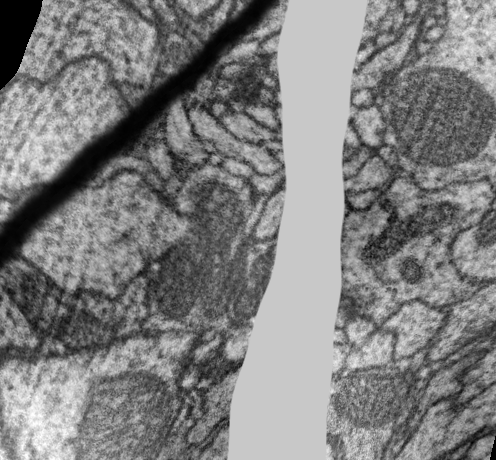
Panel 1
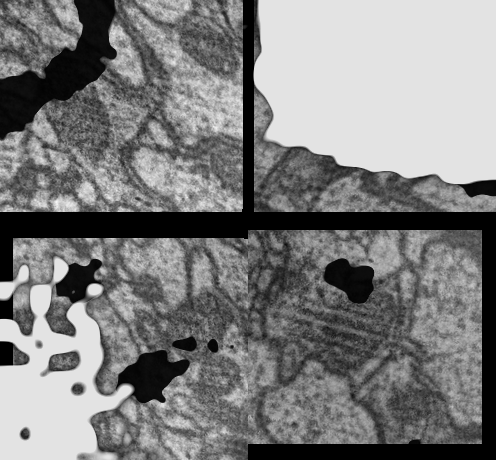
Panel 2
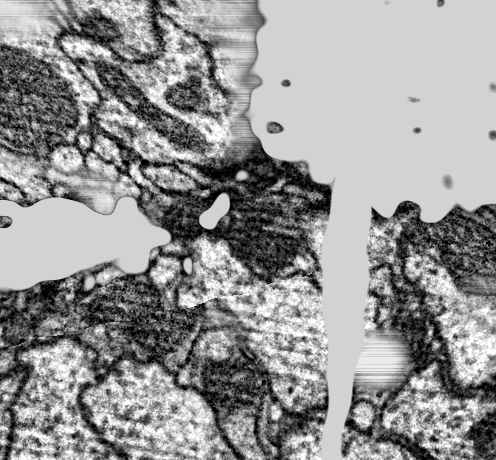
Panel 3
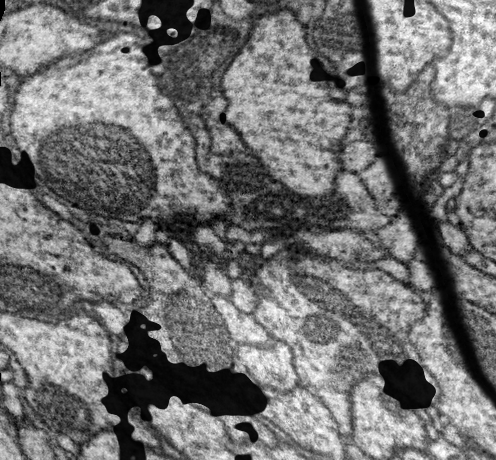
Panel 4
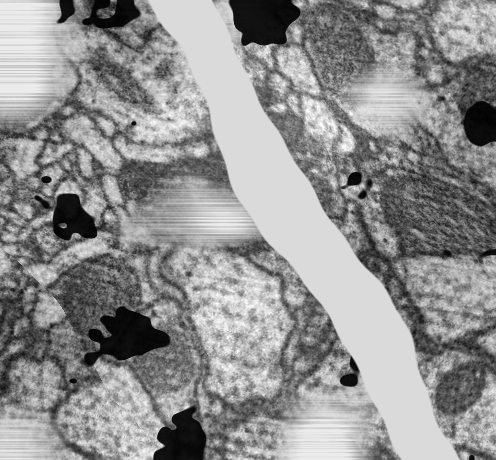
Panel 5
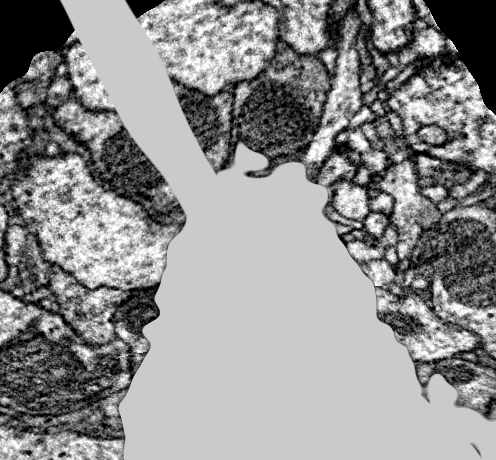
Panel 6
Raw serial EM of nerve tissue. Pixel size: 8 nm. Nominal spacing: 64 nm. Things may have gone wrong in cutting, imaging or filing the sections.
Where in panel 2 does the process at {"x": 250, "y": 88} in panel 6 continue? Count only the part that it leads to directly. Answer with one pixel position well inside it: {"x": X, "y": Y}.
{"x": 311, "y": 309}

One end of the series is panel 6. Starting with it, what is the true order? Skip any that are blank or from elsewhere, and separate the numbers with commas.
6, 5, 1, 3, 4, 2

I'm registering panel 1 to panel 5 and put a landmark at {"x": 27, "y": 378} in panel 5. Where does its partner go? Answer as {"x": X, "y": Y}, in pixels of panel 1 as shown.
{"x": 134, "y": 42}

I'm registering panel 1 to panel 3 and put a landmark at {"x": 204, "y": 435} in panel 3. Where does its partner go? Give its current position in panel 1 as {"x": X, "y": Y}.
{"x": 35, "y": 161}

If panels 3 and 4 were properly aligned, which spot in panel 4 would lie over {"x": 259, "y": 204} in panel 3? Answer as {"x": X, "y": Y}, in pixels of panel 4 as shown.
{"x": 253, "y": 225}

